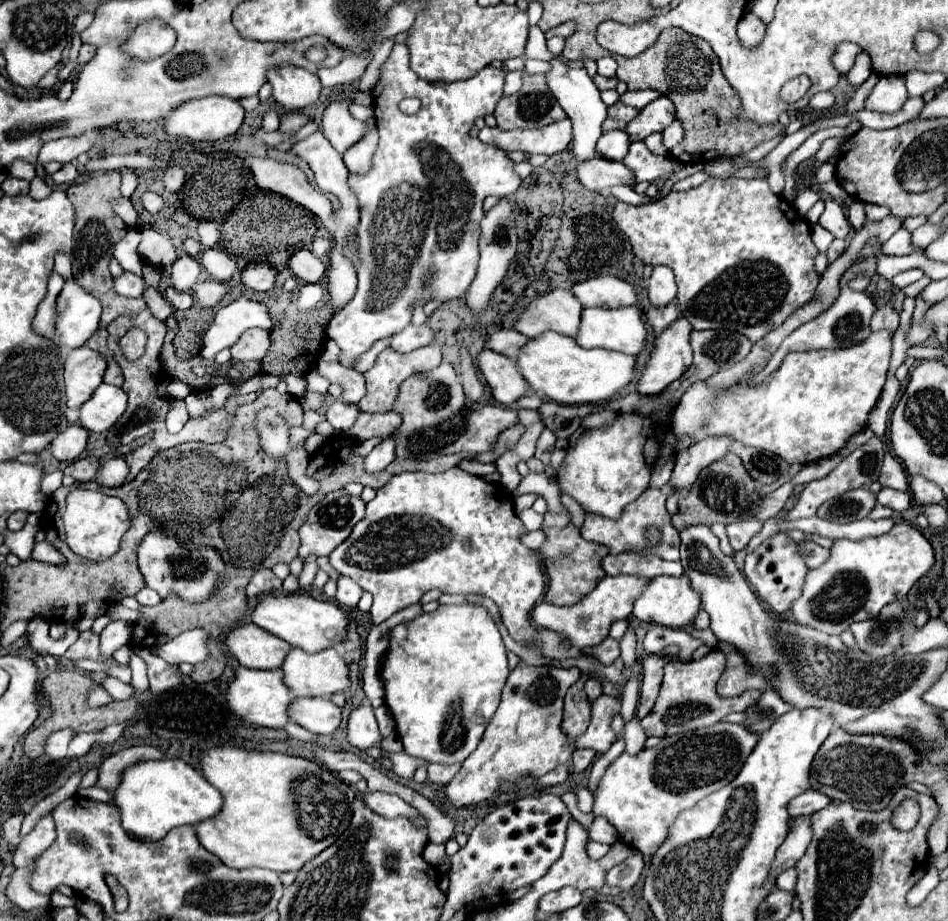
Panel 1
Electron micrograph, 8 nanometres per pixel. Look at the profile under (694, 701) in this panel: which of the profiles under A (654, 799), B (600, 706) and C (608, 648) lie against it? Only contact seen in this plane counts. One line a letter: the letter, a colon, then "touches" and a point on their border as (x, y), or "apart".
A: touches (690, 730)
B: apart
C: apart

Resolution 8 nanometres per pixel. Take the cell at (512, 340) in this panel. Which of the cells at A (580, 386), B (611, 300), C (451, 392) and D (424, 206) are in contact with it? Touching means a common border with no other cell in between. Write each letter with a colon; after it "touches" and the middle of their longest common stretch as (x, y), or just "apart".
A: touches (520, 349)
B: apart
C: apart
D: apart

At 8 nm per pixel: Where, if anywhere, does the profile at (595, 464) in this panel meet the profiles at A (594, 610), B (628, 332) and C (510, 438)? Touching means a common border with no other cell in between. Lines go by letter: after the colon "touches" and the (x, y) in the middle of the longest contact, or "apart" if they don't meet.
A: apart
B: apart
C: apart

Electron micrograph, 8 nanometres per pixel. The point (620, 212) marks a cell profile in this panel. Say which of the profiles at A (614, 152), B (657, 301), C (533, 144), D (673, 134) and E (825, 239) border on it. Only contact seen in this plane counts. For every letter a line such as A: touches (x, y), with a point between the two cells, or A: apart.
A: apart
B: touches (673, 275)
C: apart
D: apart
E: touches (816, 247)

